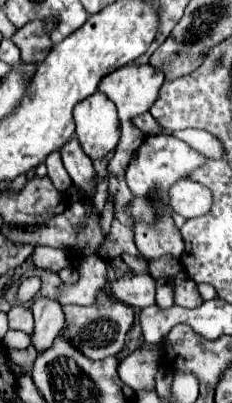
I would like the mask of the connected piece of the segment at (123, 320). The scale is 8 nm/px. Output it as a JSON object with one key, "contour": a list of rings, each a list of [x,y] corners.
{"contour":[[[100,291],[96,305],[90,305],[90,307],[66,305],[64,307],[64,315],[66,315],[66,323],[68,323],[68,327],[64,331],[66,337],[70,337],[72,343],[82,353],[86,353],[90,359],[102,359],[102,357],[116,355],[122,349],[122,345],[124,345],[126,331],[134,323],[134,309],[124,305],[124,303],[116,303],[104,291]]]}

